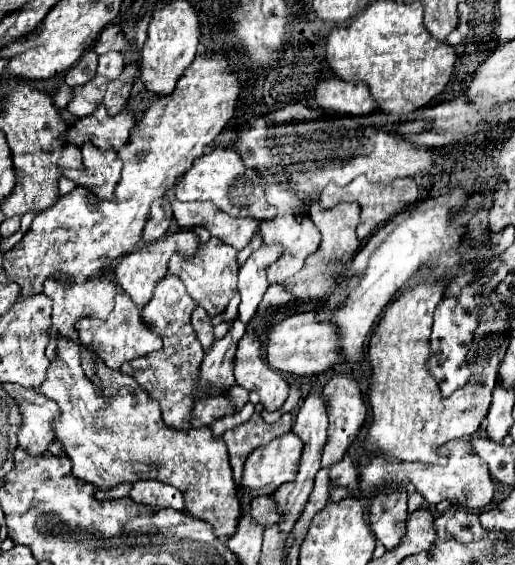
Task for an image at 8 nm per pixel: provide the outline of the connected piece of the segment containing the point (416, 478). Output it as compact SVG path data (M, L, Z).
M451 441L439 449L439 453L449 457L449 465L423 465L423 463L391 463L385 457L373 457L369 465L361 469L359 477L359 491L363 495L373 493L375 489L387 487L387 485L405 485L411 487L411 491L419 491L427 503L435 505L439 501L451 501L453 505L465 507L465 509L483 509L491 503L495 483L491 481L489 469L469 447L469 441Z

